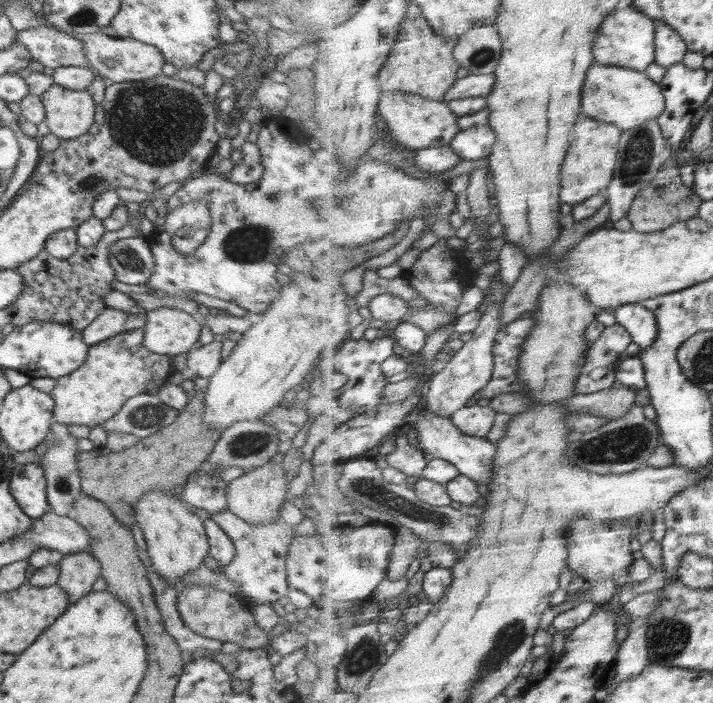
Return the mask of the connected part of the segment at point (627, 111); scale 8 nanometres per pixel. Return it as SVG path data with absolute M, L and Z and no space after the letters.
M595 63L589 70L585 86L582 114L604 122L615 122L624 131L657 120L667 109L665 90L646 71Z

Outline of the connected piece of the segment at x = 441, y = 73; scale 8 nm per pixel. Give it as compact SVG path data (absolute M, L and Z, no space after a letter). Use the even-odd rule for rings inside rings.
M423 15L418 18L406 18L394 45L393 52L381 70L381 88L386 91L406 91L423 97L444 101L444 97L458 82L458 70L462 63L455 57L459 43L456 35L439 35L429 20Z

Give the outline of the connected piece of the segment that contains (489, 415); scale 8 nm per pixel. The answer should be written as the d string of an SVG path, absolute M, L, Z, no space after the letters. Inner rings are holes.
M490 405L466 406L454 414L452 422L465 434L486 439L496 424L498 413Z

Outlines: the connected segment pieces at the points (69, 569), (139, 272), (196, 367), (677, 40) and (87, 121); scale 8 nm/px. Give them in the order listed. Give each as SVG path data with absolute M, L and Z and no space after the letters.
M89 552L63 555L58 565L56 584L67 594L70 604L92 591L94 582L101 576L101 564Z
M143 236L126 237L109 244L110 266L124 284L147 284L156 267L149 241Z
M214 340L204 346L188 351L186 373L190 372L192 379L197 377L210 379L223 362L220 352L221 347L222 343Z
M658 21L657 31L657 62L669 69L686 58L689 46L682 35L664 21Z
M52 84L39 96L45 108L45 122L52 134L70 140L88 133L95 120L95 102L86 90L68 90Z

